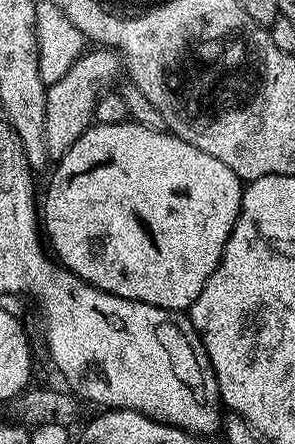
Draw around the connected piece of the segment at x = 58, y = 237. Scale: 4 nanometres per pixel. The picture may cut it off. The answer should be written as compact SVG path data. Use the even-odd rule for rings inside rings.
M130 120L117 124L91 125L72 144L69 152L65 152L65 156L54 163L54 166L50 171L51 179L47 182L47 195L41 198L41 230L54 257L58 259L63 269L73 271L77 277L85 280L90 286L101 288L113 296L153 304L157 308L166 310L190 311L197 296L201 296L201 288L205 288L209 276L213 276L223 255L225 244L237 224L244 183L233 172L233 168L229 168L229 164L221 164L217 156L209 156L209 152L201 152L201 148L193 148L193 144L181 140L166 129L145 128L140 122Z

